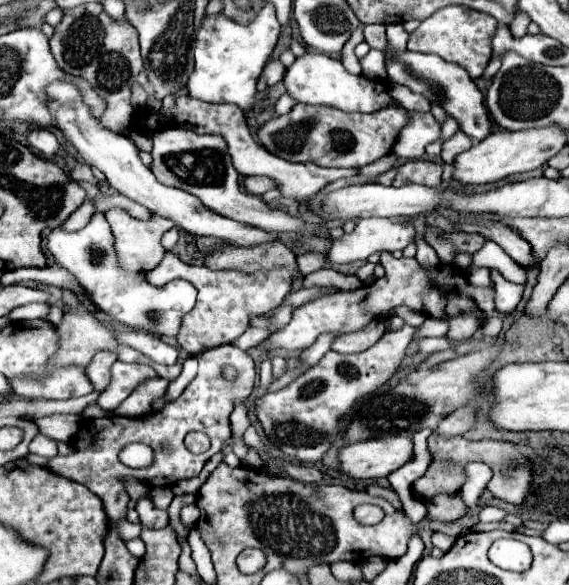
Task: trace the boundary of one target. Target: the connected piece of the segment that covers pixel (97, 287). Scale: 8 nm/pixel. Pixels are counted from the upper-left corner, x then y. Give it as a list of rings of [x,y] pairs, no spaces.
[[[94,215],[84,229],[74,233],[62,229],[50,231],[48,247],[56,263],[66,271],[70,271],[80,281],[80,285],[90,293],[92,303],[108,317],[128,327],[176,337],[182,325],[182,317],[188,311],[192,311],[196,303],[196,289],[192,283],[184,279],[174,279],[164,287],[154,287],[142,277],[142,273],[122,269],[114,249],[114,237],[104,215]]]

